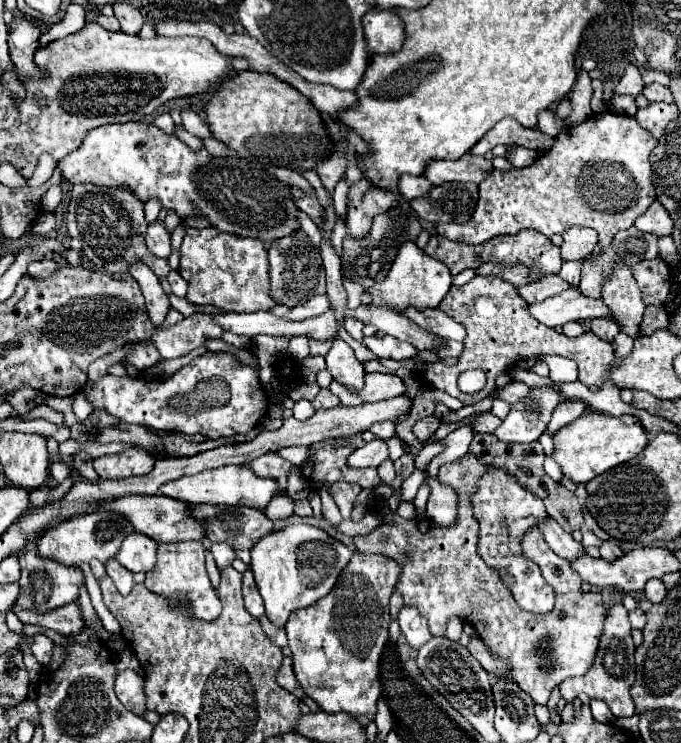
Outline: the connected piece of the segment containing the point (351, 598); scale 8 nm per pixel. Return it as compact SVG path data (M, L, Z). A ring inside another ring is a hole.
M354 552L352 560L346 564L342 574L338 576L338 584L326 594L322 600L316 600L310 608L298 608L290 614L286 622L288 646L292 650L294 674L304 688L304 692L320 704L326 712L348 712L362 726L366 726L376 714L376 702L382 694L378 682L378 664L382 656L382 648L388 642L388 600L394 592L394 586L400 576L400 566L382 554L364 554Z

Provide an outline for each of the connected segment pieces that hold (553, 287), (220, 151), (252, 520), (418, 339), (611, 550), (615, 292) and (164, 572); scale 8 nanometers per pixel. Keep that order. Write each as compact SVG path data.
M550 274L550 276L538 278L536 282L530 282L530 284L526 284L526 286L520 286L518 290L520 290L520 294L524 296L524 300L526 300L528 304L532 304L532 302L542 302L542 300L546 300L548 296L554 296L554 294L566 290L566 288L568 288L568 284L566 284L564 280L560 280L558 276Z
M206 138L202 140L204 142L204 148L212 154L212 156L226 156L228 154L228 148L224 146L224 142L216 140L216 138Z
M216 506L216 514L212 518L204 518L202 524L206 524L206 538L210 542L232 544L236 558L240 558L244 564L250 564L250 546L262 534L274 530L266 514L254 508Z
M362 304L356 310L346 310L346 316L362 320L364 324L372 324L380 334L390 334L398 340L410 342L418 350L432 350L438 344L438 338L434 334L422 330L420 326L410 322L406 316L388 308L370 308Z
M604 542L602 546L600 546L600 556L604 558L604 560L616 560L616 558L620 558L622 556L622 548L618 548L614 542Z
M622 264L614 270L614 274L604 282L602 300L610 308L616 322L622 326L622 332L636 338L640 334L638 326L642 322L642 314L646 306L642 302L640 288L632 278L630 268Z
M196 540L158 544L158 562L152 568L152 572L146 572L146 588L166 598L184 598L190 602L190 610L196 618L206 622L216 620L222 612L222 604L210 584L204 558L206 558L206 550L202 542Z

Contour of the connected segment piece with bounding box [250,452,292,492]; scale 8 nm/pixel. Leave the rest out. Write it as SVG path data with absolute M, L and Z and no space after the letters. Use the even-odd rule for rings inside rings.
M270 452L250 462L250 466L262 478L276 478L280 484L280 492L286 492L286 472L292 468L288 460L282 460L278 454Z

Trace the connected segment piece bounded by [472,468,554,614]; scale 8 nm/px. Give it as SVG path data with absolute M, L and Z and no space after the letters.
M488 468L488 472L478 480L478 492L472 498L474 504L474 516L480 522L480 556L484 562L496 570L500 570L500 576L510 586L514 600L520 608L534 612L534 614L546 614L554 606L554 590L544 582L540 568L534 562L528 562L522 556L520 540L522 534L534 526L538 520L546 518L544 504L538 496L524 490L520 482L516 482L514 476L506 474L500 468Z

